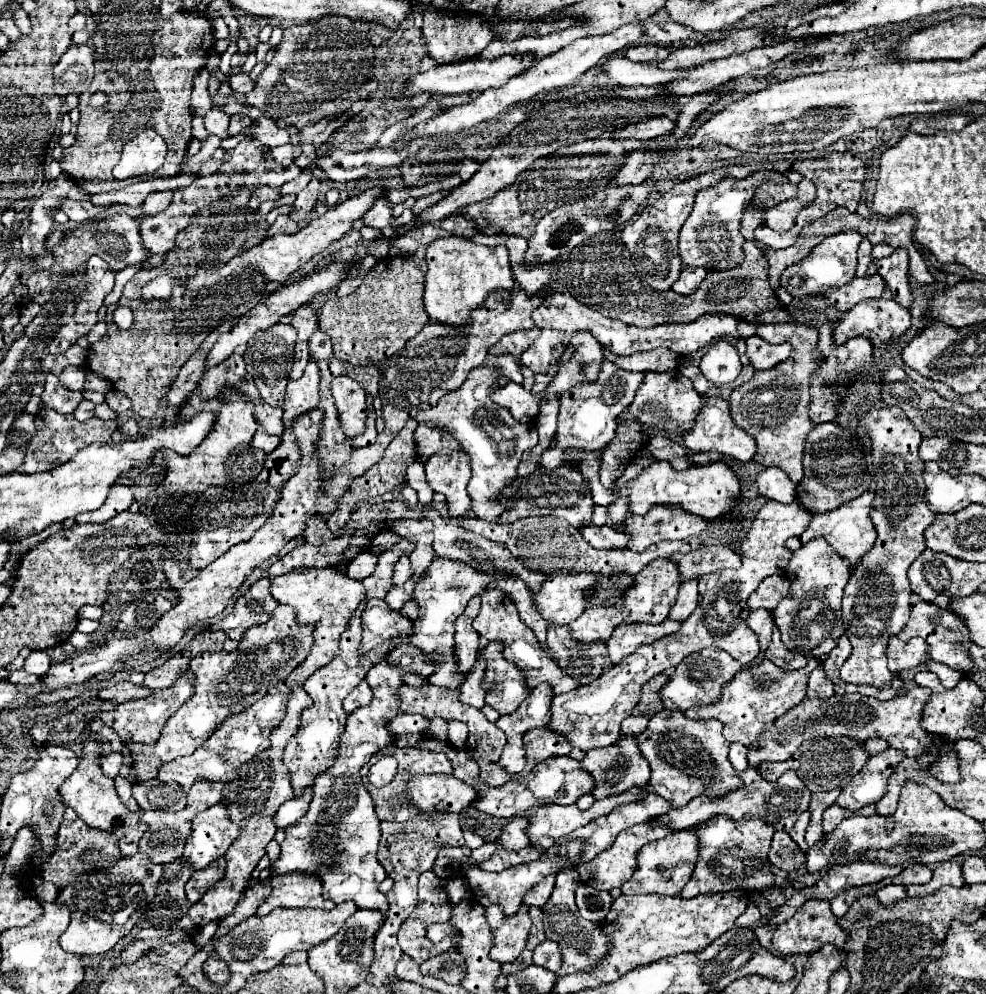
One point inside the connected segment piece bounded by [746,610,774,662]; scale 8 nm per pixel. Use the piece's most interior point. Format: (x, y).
(760, 621)

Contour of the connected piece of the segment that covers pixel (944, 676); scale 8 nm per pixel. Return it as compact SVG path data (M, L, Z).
M928 660L928 670L938 674L944 688L954 688L958 684L958 680L962 678L956 670L952 670L952 668L948 668L948 666L940 664L940 662L934 662L934 660Z

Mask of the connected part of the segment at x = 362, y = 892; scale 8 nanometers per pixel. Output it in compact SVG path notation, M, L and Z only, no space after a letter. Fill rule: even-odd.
M386 658L378 664L372 666L372 670L366 676L372 692L374 692L374 700L370 706L366 708L358 708L348 716L346 722L346 730L340 738L340 748L338 748L338 756L332 768L328 768L326 772L322 772L314 786L312 786L312 802L310 808L306 812L304 818L300 818L294 826L286 828L286 840L282 842L282 852L280 858L274 862L272 866L272 876L274 874L286 874L286 872L302 872L302 874L318 874L318 878L322 878L322 896L330 898L334 904L342 904L346 900L352 900L358 908L366 908L366 910L382 910L384 918L388 914L386 910L386 894L382 894L378 890L378 884L388 876L384 866L376 860L376 850L378 850L378 842L380 842L380 826L378 826L378 816L374 812L374 804L370 794L366 792L366 788L362 786L362 778L360 778L360 768L364 764L368 764L368 760L372 758L372 754L376 754L378 750L382 750L384 746L390 744L392 736L386 730L386 722L390 718L396 718L402 710L398 708L398 688L402 686L402 672L398 670L398 666L390 666L390 662L386 662Z

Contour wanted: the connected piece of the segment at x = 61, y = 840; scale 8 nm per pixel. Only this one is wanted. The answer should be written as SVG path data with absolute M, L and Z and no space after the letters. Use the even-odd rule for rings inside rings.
M80 818L76 820L64 820L62 826L58 828L56 834L56 848L52 854L48 854L42 862L42 878L46 882L52 882L58 890L68 886L78 874L86 874L92 870L108 870L122 858L118 850L118 840L114 834L102 832L102 830L92 830Z

